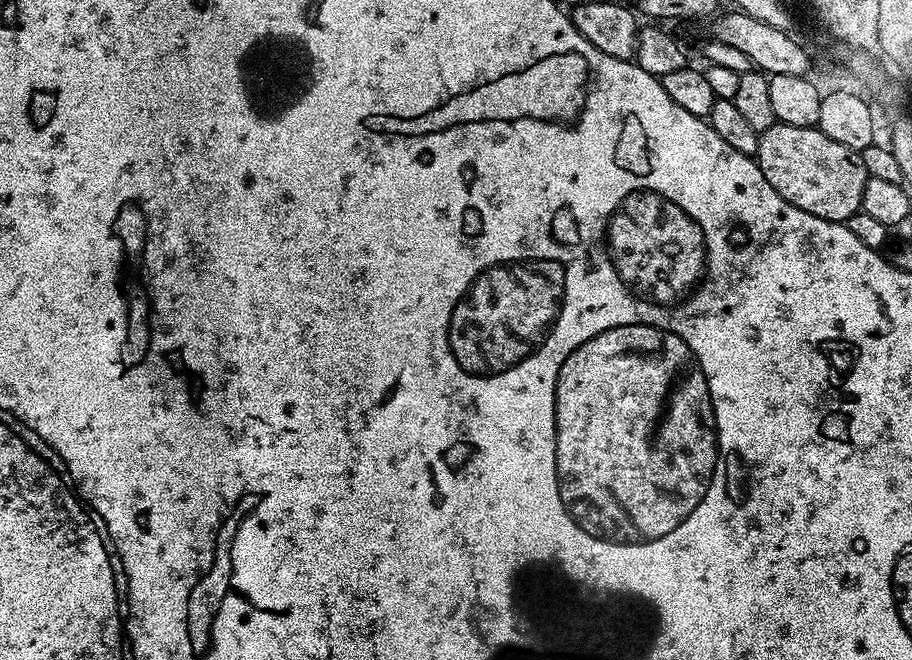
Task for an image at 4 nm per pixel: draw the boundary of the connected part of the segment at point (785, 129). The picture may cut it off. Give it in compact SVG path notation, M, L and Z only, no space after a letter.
M778 122L770 126L770 130L760 133L760 145L754 159L766 182L770 182L770 186L774 186L774 190L778 190L778 194L782 194L786 202L798 206L798 210L806 210L806 214L846 222L854 213L860 211L862 190L866 188L869 177L860 153L850 146L842 146L842 142L834 142L834 138L826 138L826 134L822 134L819 127L803 128Z

